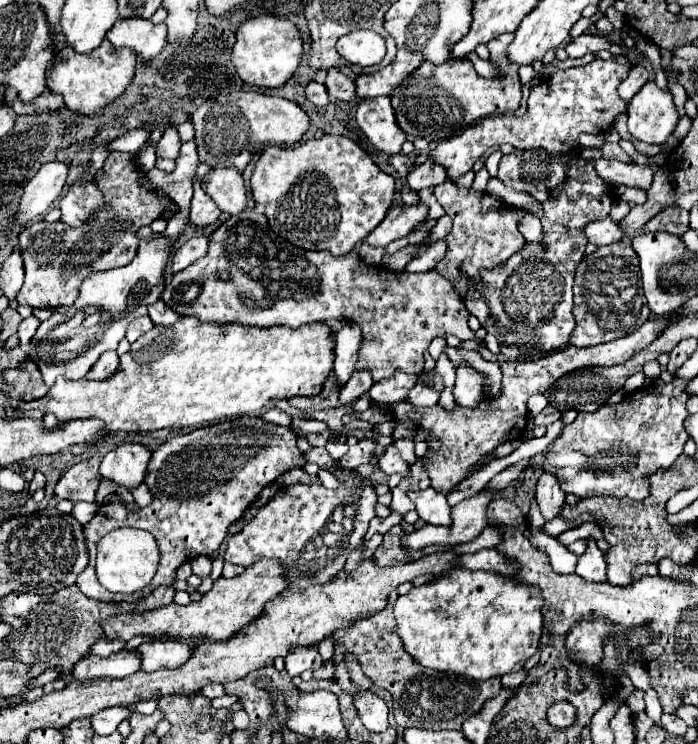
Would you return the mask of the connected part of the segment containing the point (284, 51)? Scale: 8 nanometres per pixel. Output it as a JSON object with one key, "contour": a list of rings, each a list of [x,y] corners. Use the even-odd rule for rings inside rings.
{"contour":[[[259,16],[259,30],[257,30],[257,18],[251,18],[239,26],[231,60],[243,82],[261,88],[279,88],[285,86],[295,76],[301,64],[301,52],[303,52],[303,40],[299,28],[291,20],[277,16]]]}

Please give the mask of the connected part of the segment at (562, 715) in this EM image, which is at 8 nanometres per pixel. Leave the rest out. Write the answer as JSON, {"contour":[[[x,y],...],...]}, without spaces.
{"contour":[[[557,702],[547,710],[547,720],[553,728],[569,728],[577,720],[577,708],[571,702]]]}

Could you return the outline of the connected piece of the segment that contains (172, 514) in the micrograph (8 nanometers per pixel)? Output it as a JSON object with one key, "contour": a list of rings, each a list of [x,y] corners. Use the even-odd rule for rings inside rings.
{"contour":[[[241,416],[229,422],[197,428],[189,434],[171,436],[153,450],[147,466],[145,484],[153,492],[153,502],[139,512],[131,512],[125,506],[101,504],[93,520],[83,526],[89,564],[77,578],[79,590],[87,598],[99,602],[139,602],[145,594],[151,594],[159,586],[173,586],[177,568],[195,556],[217,550],[227,534],[227,528],[241,518],[245,508],[267,484],[291,468],[303,468],[305,462],[301,456],[303,452],[297,448],[297,434],[291,428],[263,422],[257,416]],[[121,526],[151,532],[161,552],[159,570],[149,588],[131,596],[113,594],[99,588],[97,576],[93,574],[97,542],[107,532]]]}

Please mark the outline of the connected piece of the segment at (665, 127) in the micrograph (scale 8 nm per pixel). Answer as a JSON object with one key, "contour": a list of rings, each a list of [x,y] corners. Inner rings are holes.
{"contour":[[[653,80],[635,94],[627,114],[629,132],[645,144],[663,144],[673,134],[679,120],[671,92],[659,90]]]}

